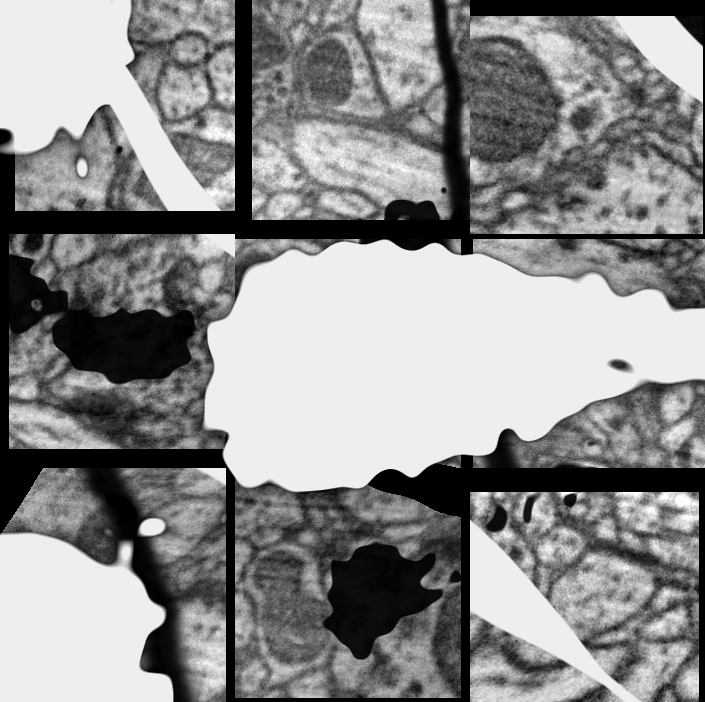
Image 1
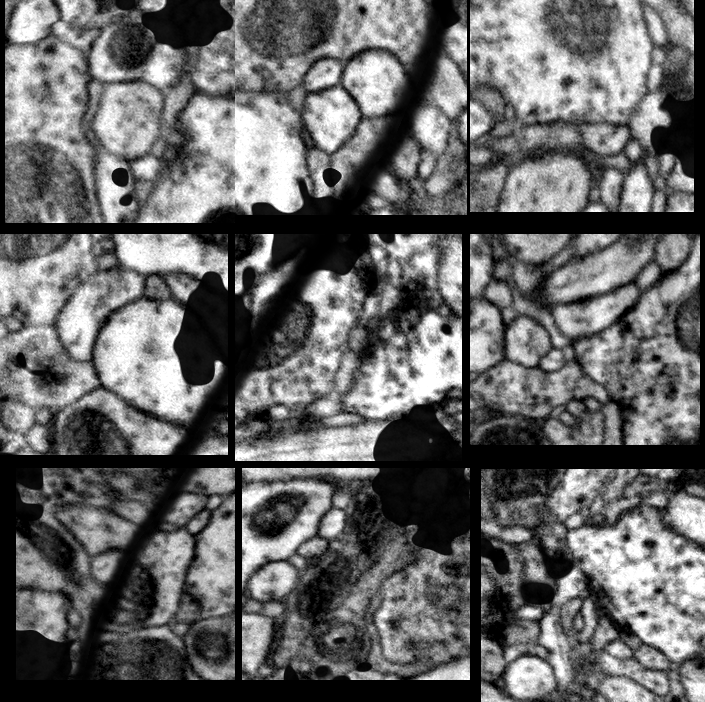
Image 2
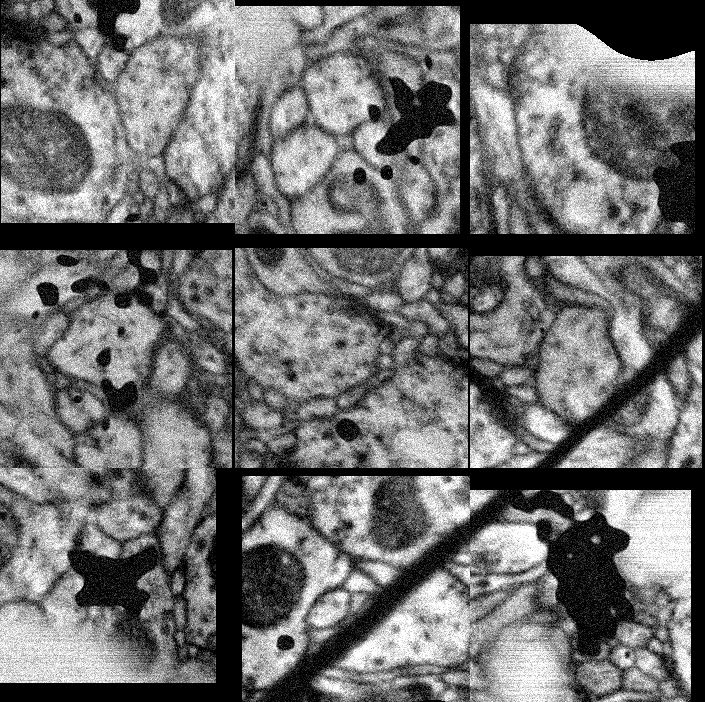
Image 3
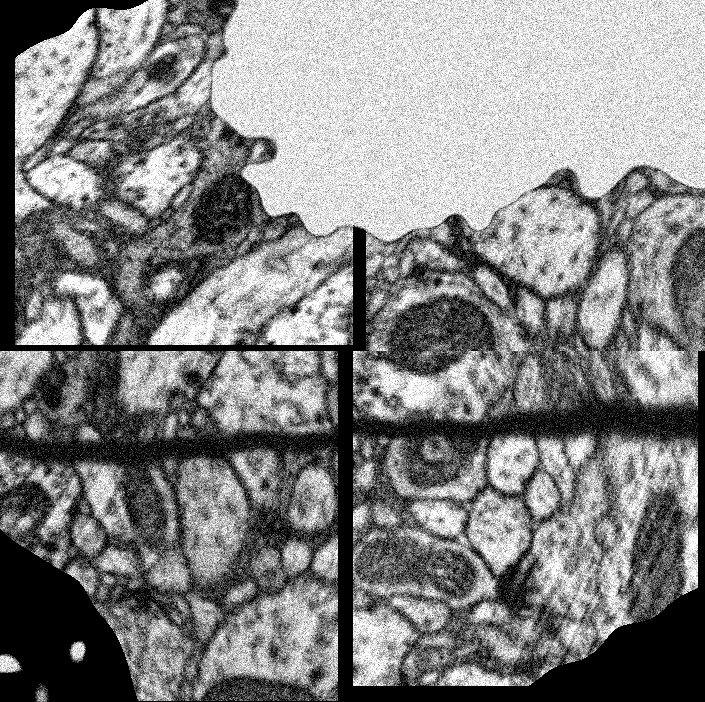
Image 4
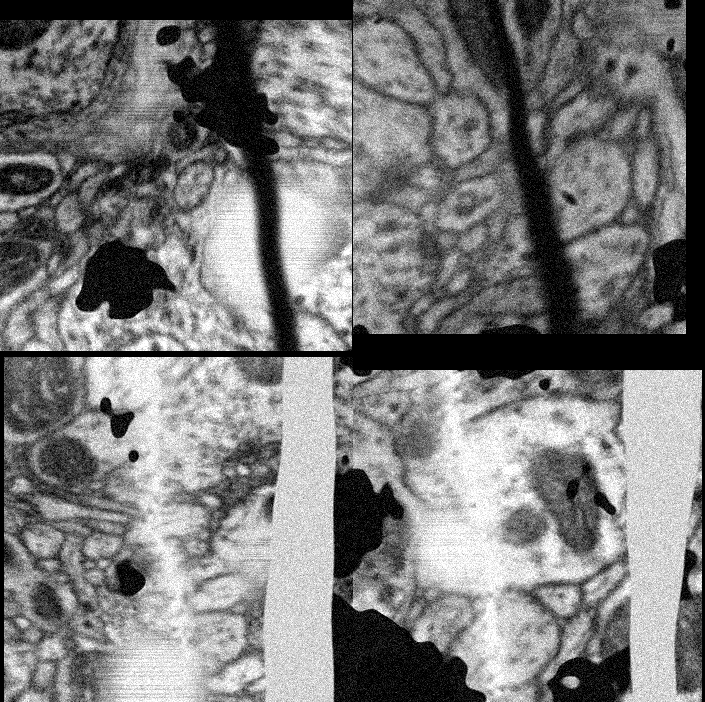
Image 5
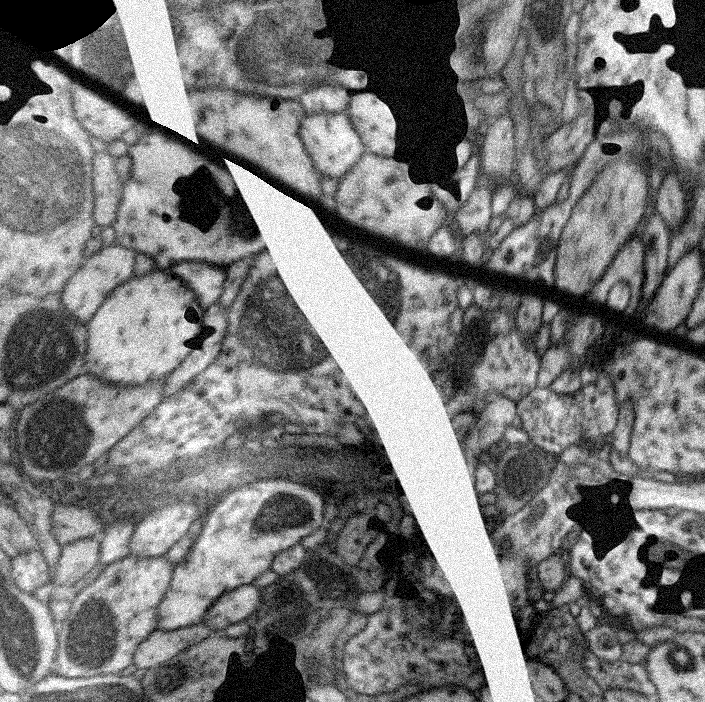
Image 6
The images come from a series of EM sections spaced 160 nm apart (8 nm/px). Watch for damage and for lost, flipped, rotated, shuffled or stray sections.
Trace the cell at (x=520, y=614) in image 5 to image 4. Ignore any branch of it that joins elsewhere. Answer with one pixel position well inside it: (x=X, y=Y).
(x=537, y=235)

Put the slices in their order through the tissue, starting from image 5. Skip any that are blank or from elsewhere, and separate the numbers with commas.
5, 6, 2, 1, 4, 3

